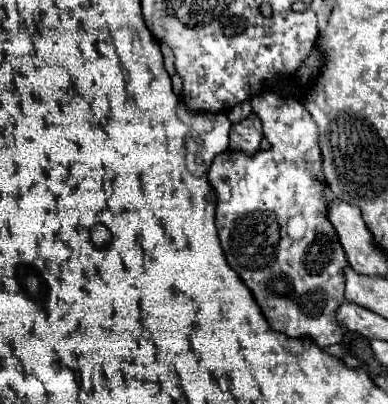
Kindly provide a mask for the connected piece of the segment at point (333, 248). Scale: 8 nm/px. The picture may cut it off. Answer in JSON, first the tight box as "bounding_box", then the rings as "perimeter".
{"bounding_box":[209,92,349,348],"perimeter":[[[261,92],[257,96],[251,98],[251,106],[253,106],[253,112],[259,116],[261,124],[263,124],[263,136],[269,140],[271,148],[269,150],[257,150],[255,154],[245,154],[241,150],[225,150],[221,154],[215,156],[211,168],[209,168],[209,182],[211,186],[215,188],[217,192],[217,216],[215,216],[215,224],[217,224],[217,232],[219,232],[219,238],[221,238],[221,246],[223,246],[223,252],[225,252],[225,258],[229,262],[229,266],[241,276],[241,280],[251,288],[257,304],[261,306],[263,310],[263,316],[267,318],[269,326],[277,332],[283,332],[291,338],[301,338],[301,336],[311,336],[321,348],[325,346],[331,346],[331,344],[339,344],[345,336],[345,326],[339,326],[337,322],[337,308],[345,302],[345,276],[343,276],[343,270],[345,266],[349,264],[347,262],[347,256],[339,244],[339,238],[337,238],[337,232],[333,228],[333,224],[329,224],[329,216],[327,216],[327,202],[325,202],[325,176],[323,176],[323,170],[321,170],[321,164],[323,164],[323,158],[321,158],[321,150],[319,150],[319,130],[317,130],[317,124],[313,122],[313,118],[309,116],[309,112],[305,110],[303,102],[299,102],[297,98],[293,96],[287,96],[283,92]]]}

